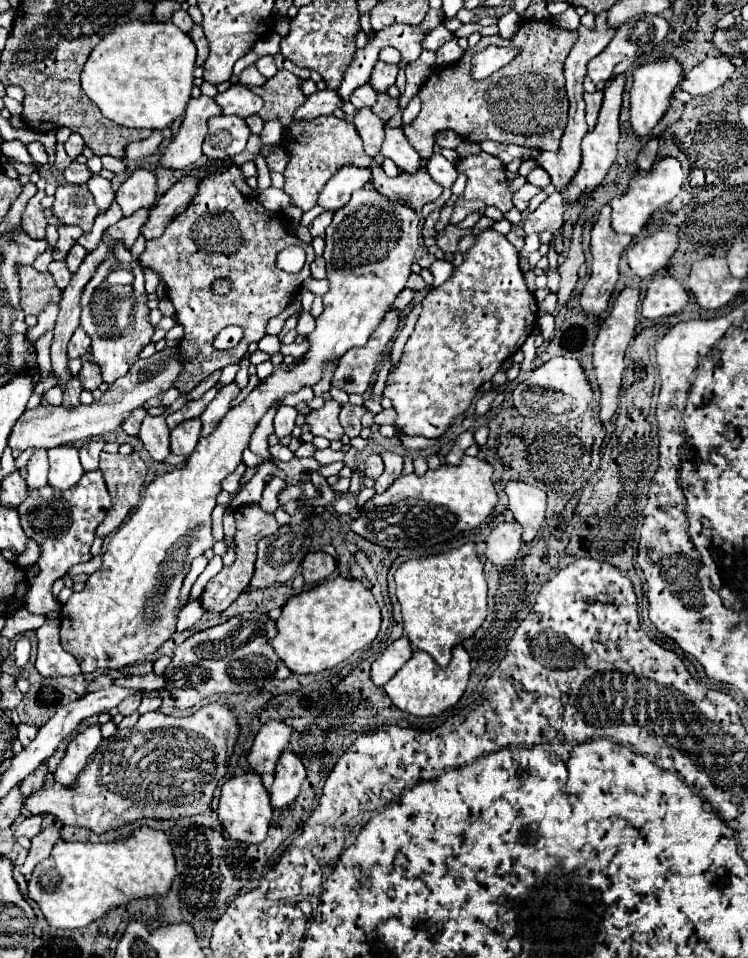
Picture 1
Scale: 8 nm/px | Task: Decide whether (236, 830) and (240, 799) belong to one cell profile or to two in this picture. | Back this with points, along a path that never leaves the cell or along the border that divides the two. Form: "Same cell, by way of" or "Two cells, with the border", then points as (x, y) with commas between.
Same cell, by way of (236, 814)

